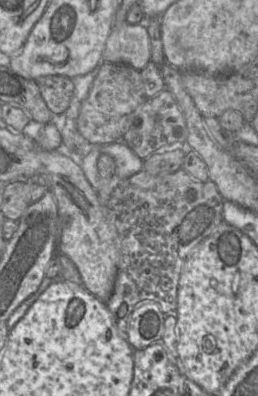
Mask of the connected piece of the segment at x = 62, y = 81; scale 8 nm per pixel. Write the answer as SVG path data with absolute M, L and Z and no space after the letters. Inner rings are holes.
M48 75L35 80L48 109L54 114L64 113L74 92L72 80L66 76Z

